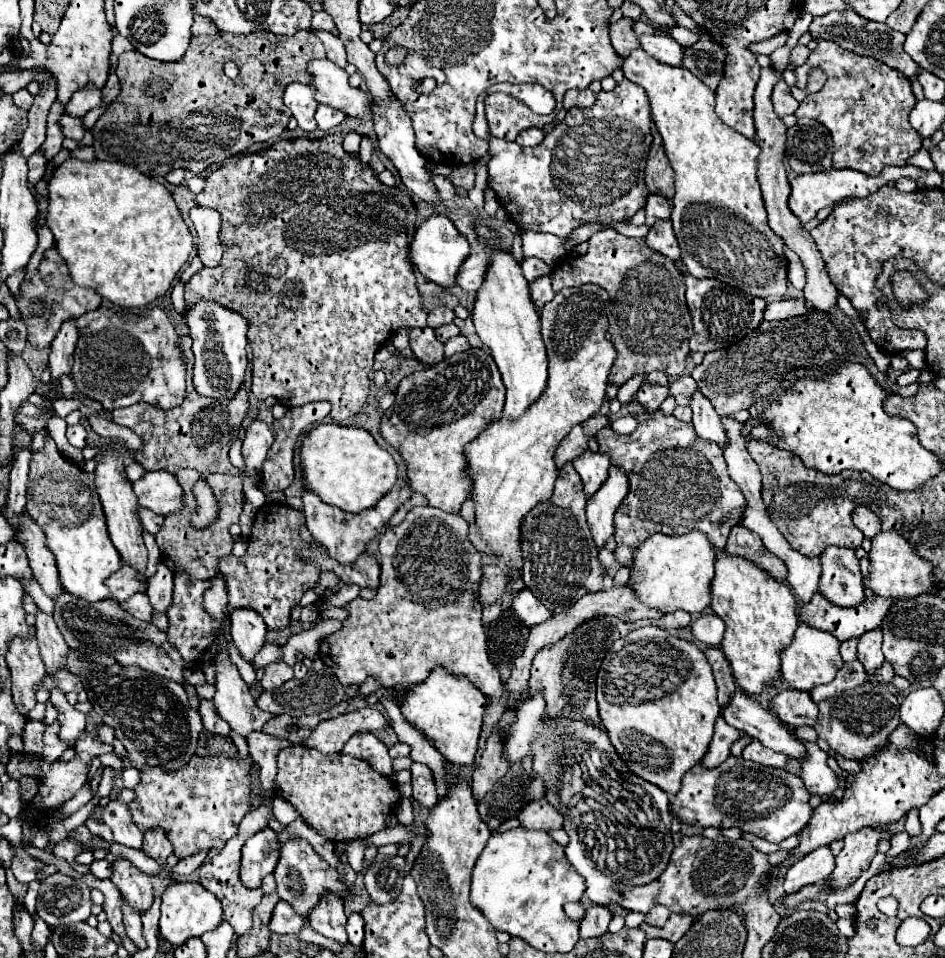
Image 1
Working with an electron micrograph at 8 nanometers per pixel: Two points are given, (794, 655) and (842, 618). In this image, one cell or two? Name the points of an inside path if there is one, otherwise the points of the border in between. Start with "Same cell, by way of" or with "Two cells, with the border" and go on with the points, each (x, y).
Two cells, with the border (800, 621), (820, 631), (831, 633), (841, 642)

